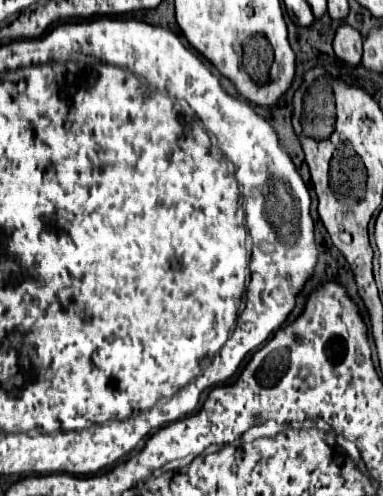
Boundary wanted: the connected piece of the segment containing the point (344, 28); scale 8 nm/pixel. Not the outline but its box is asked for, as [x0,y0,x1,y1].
[334,23,362,65]

